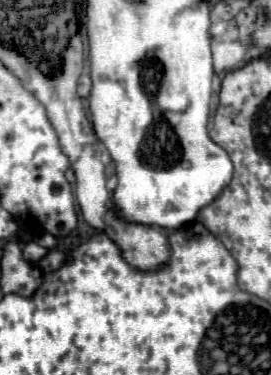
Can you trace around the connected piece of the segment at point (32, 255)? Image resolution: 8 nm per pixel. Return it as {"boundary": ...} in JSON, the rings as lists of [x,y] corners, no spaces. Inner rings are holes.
{"boundary":[[[29,242],[23,246],[23,260],[27,260],[27,262],[39,262],[45,254],[47,254],[47,248],[43,248],[35,242]]]}

